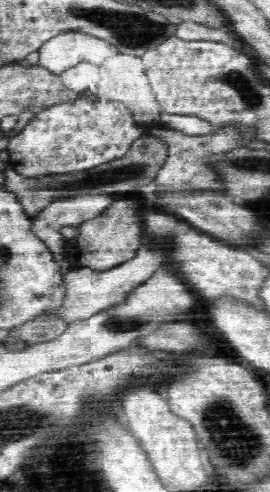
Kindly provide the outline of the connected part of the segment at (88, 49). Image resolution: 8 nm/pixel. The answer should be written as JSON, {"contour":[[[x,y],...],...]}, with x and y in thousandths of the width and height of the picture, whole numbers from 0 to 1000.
{"contour":[[[256,63],[219,67],[219,71],[170,83],[141,100],[141,108],[148,116],[141,132],[219,154],[222,148],[233,148],[244,140],[278,136],[278,132],[304,124],[326,124],[370,136],[389,120],[433,112],[441,104],[422,91],[381,83],[374,77],[341,73],[337,69]]]}

